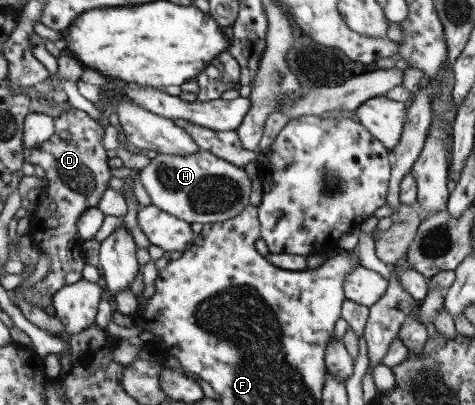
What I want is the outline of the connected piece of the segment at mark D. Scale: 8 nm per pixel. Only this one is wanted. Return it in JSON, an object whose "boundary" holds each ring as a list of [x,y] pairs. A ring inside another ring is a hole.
{"boundary":[[[70,106],[67,111],[53,118],[53,131],[54,134],[36,148],[23,149],[23,157],[25,160],[33,166],[35,164],[40,166],[48,181],[48,187],[44,189],[44,192],[46,192],[45,200],[41,204],[35,203],[34,210],[30,215],[29,234],[31,242],[35,244],[38,252],[43,252],[48,255],[50,265],[43,278],[40,278],[40,280],[34,282],[33,285],[21,290],[23,301],[29,302],[41,310],[51,305],[52,295],[60,287],[72,284],[81,279],[81,270],[85,262],[80,249],[82,240],[79,239],[76,232],[77,220],[87,208],[95,207],[98,204],[102,193],[106,190],[107,183],[112,177],[110,168],[106,165],[106,161],[108,160],[106,150],[104,150],[102,143],[100,143],[103,135],[103,127],[90,119],[87,113]]]}

